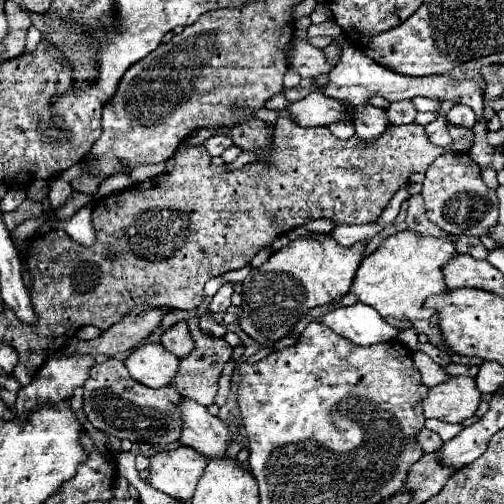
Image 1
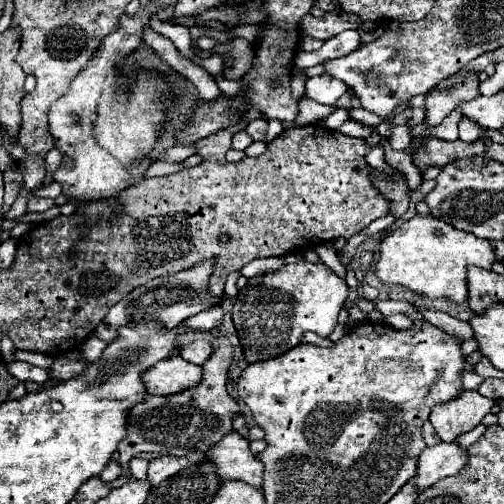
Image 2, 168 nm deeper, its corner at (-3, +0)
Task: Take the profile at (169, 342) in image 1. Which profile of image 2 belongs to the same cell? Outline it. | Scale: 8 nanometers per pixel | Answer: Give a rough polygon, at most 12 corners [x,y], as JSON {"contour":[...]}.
{"contour":[[190,341],[180,347],[180,357],[202,365],[208,359],[208,341]]}

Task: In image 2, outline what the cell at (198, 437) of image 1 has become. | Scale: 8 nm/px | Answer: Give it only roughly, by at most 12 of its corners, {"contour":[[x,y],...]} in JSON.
{"contour":[[236,429],[206,457],[222,479],[260,489],[264,465]]}

